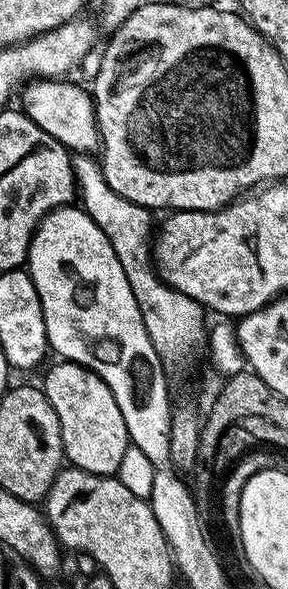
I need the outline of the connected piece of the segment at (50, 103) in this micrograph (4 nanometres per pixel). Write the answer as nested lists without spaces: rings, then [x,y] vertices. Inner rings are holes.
[[[33,79],[20,93],[20,108],[60,145],[74,154],[92,154],[98,148],[97,112],[88,88],[80,89],[79,86],[72,85],[69,79]]]

